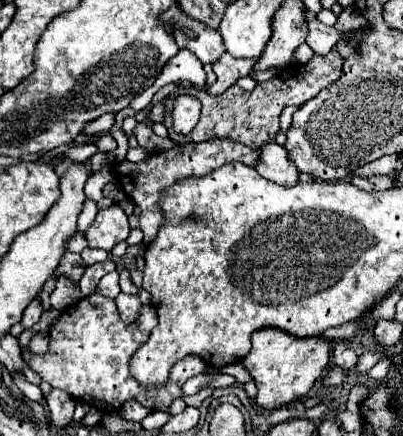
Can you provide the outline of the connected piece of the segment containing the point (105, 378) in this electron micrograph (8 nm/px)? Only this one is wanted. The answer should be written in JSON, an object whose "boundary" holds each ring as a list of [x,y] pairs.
{"boundary":[[[95,292],[61,312],[59,320],[49,330],[47,354],[37,356],[29,350],[23,350],[23,358],[53,388],[61,388],[75,400],[87,402],[105,414],[117,414],[127,400],[137,400],[151,412],[169,410],[171,402],[183,396],[183,384],[205,370],[205,362],[199,356],[187,356],[179,362],[179,366],[173,366],[169,388],[161,388],[161,392],[145,392],[145,388],[141,388],[141,384],[129,376],[129,356],[141,344],[145,344],[153,326],[157,326],[157,312],[151,308],[151,304],[141,308],[139,326],[129,328],[119,318],[115,300]]]}

